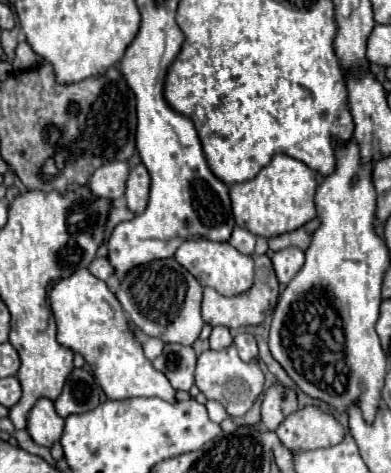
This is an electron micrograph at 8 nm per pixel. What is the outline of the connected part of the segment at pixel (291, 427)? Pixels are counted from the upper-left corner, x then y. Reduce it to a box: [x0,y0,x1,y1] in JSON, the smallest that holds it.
[276,407,344,453]

